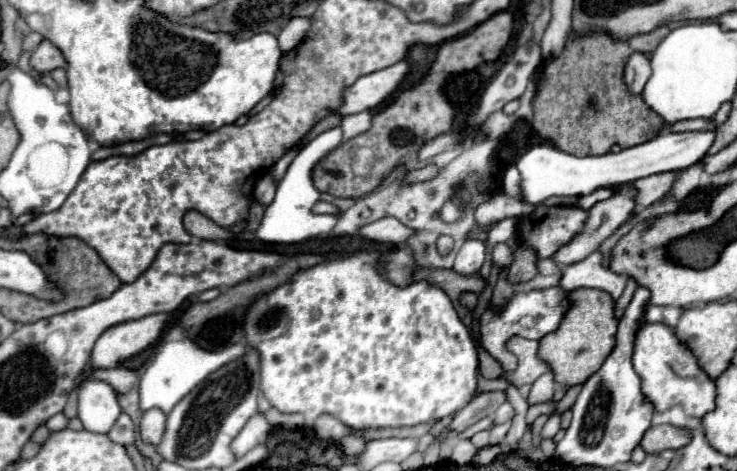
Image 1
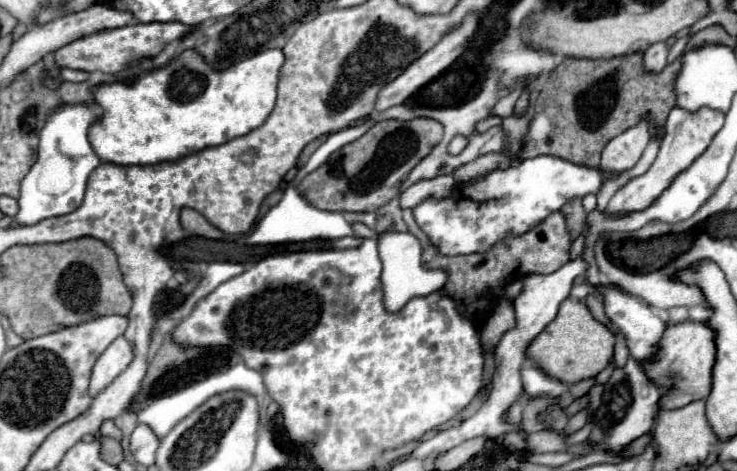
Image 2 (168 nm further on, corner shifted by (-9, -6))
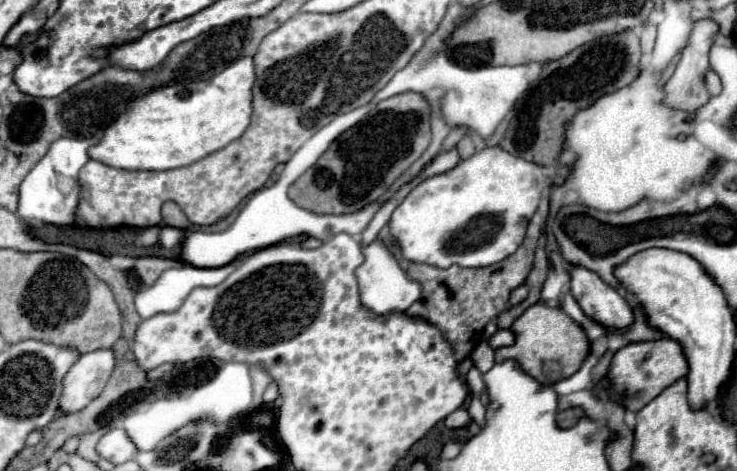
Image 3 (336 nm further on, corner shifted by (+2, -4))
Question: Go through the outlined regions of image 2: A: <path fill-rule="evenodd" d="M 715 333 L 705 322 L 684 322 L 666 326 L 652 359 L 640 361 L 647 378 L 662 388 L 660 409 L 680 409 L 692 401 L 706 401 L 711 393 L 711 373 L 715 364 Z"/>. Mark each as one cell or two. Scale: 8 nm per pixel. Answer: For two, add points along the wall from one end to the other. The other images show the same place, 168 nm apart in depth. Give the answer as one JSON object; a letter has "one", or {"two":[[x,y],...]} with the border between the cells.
{"A":"one"}

